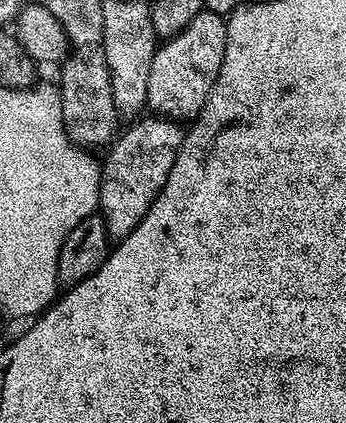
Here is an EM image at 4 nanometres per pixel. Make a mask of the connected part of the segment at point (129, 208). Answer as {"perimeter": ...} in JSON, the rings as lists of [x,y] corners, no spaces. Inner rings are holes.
{"perimeter":[[[165,117],[149,118],[139,118],[134,121],[139,123],[132,124],[126,132],[123,130],[109,144],[105,152],[106,160],[103,158],[100,163],[102,184],[98,205],[100,214],[105,219],[109,238],[114,241],[126,239],[128,233],[132,233],[132,229],[140,225],[160,189],[164,189],[164,181],[168,181],[168,173],[172,173],[176,153],[180,153],[183,124]]]}

